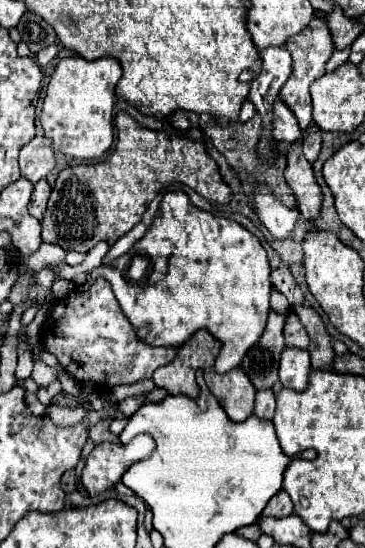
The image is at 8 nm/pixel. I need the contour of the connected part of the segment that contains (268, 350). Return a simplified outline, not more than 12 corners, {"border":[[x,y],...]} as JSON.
{"border":[[270,313],[260,341],[242,361],[262,391],[278,381],[284,315]]}

